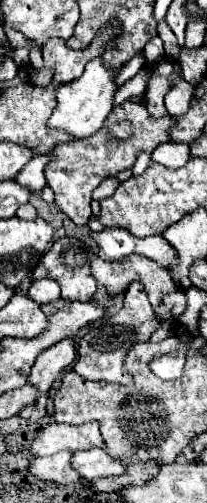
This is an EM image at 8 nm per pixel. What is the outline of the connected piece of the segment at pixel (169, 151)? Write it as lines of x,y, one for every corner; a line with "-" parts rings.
161,143
153,153
151,159
165,165
165,167
183,167
185,161
189,159
189,145
187,143

